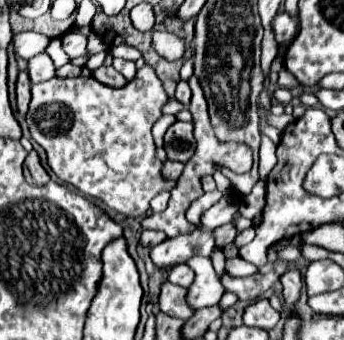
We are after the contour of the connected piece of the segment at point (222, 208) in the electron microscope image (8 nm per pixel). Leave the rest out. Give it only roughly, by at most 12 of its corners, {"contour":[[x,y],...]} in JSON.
{"contour":[[223,195],[203,213],[201,227],[213,231],[231,223],[237,199]]}

